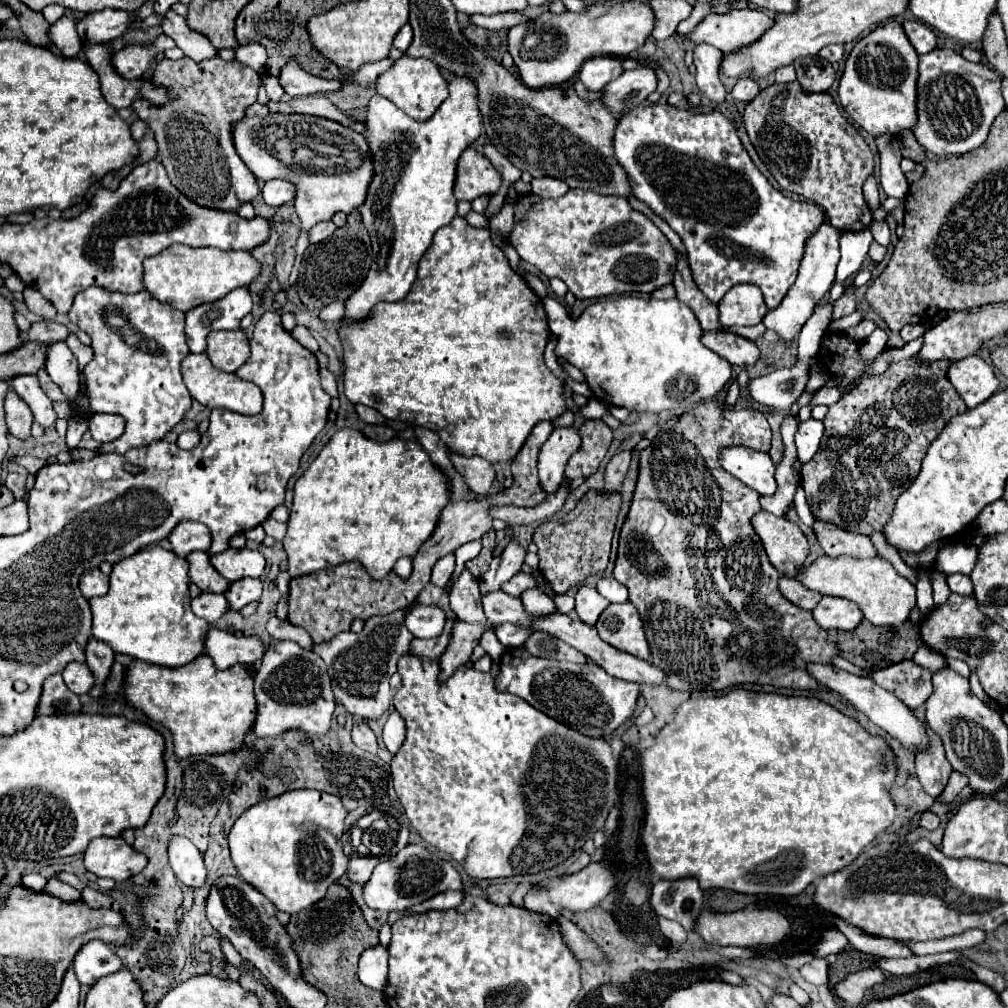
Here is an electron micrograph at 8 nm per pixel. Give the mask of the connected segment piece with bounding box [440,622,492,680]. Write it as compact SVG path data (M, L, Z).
M458 622L452 630L452 640L448 644L448 650L440 656L440 680L450 678L450 674L462 666L464 662L470 662L472 650L478 646L480 636L490 630L490 622L478 622L478 624L468 624L468 622Z

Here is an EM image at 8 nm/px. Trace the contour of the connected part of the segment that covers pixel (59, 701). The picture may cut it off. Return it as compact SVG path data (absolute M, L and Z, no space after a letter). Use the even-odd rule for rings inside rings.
M52 674L42 686L42 696L36 706L36 716L42 714L74 714L80 712L80 696L68 690L62 674Z

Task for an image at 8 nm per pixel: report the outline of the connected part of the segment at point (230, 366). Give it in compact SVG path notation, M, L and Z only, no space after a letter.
M220 330L208 336L206 354L216 368L236 372L250 358L250 344L242 330Z

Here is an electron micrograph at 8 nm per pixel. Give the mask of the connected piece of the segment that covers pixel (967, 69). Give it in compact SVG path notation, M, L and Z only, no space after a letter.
M934 48L920 56L918 76L918 124L914 128L916 140L938 156L960 156L984 144L992 120L1004 110L1000 94L1000 76L986 68L964 60L958 52L948 48Z

